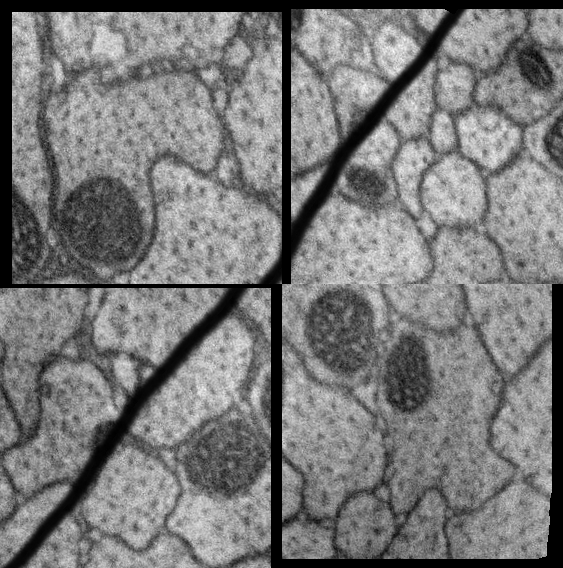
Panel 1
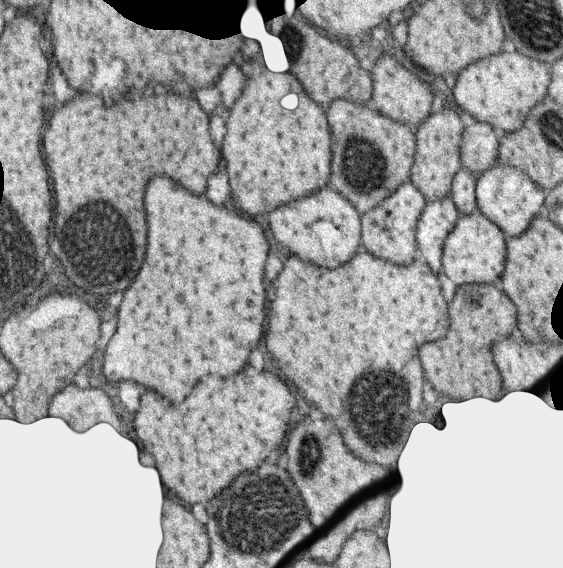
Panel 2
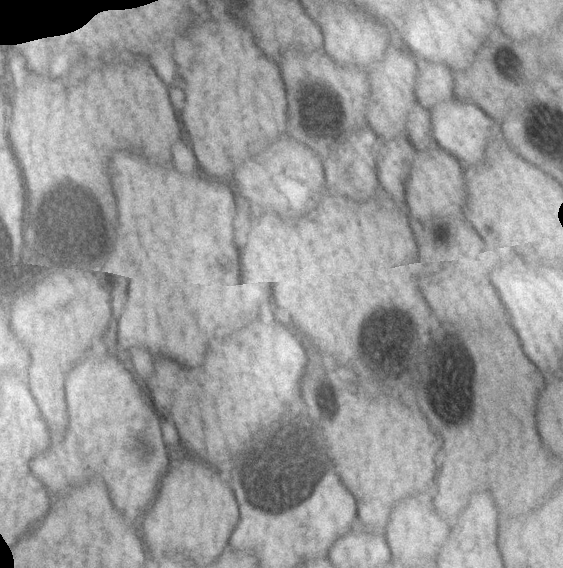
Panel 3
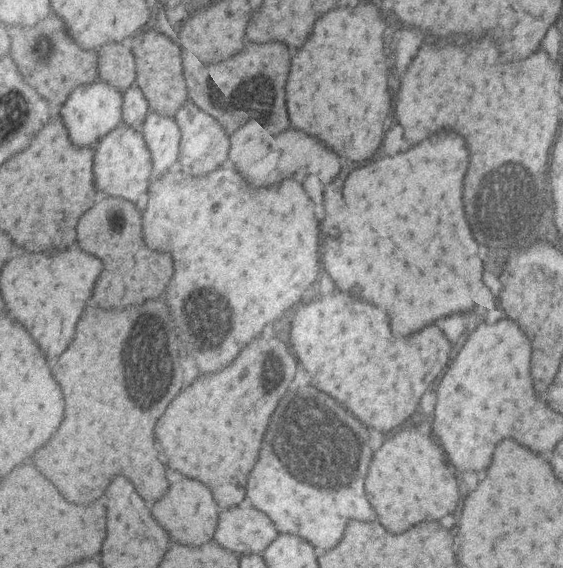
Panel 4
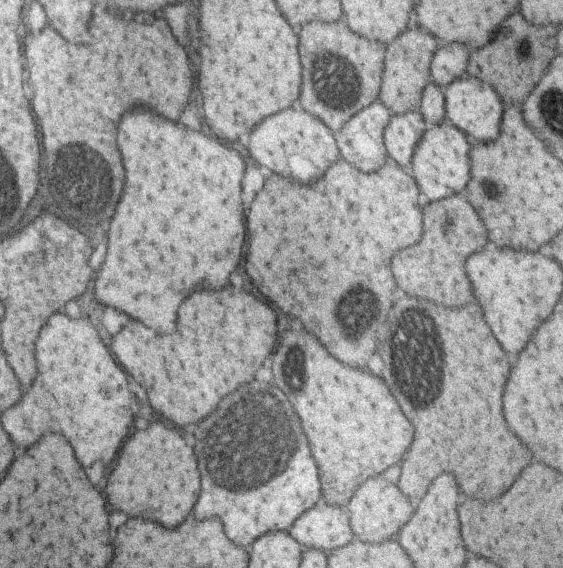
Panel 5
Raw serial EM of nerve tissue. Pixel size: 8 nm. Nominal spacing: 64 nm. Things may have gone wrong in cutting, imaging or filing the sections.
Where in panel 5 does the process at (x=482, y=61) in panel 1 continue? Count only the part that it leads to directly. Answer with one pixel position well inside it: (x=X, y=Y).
(x=465, y=7)

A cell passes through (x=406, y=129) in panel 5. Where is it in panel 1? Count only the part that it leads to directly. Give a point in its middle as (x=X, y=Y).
(x=415, y=156)

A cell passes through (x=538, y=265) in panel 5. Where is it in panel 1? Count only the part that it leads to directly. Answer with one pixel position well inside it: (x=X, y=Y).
(x=514, y=310)

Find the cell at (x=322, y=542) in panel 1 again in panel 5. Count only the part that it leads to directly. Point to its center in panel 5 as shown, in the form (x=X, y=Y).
(x=322, y=528)

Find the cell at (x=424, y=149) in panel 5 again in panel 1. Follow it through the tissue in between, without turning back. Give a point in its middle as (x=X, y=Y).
(x=453, y=193)

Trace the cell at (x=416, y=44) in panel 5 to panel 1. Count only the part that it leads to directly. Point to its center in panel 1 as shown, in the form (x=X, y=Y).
(x=410, y=102)

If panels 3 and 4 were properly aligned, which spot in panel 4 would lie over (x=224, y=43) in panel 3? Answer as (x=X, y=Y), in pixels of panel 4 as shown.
(x=342, y=37)

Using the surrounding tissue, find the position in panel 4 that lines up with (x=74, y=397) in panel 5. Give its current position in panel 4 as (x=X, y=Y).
(x=493, y=394)

